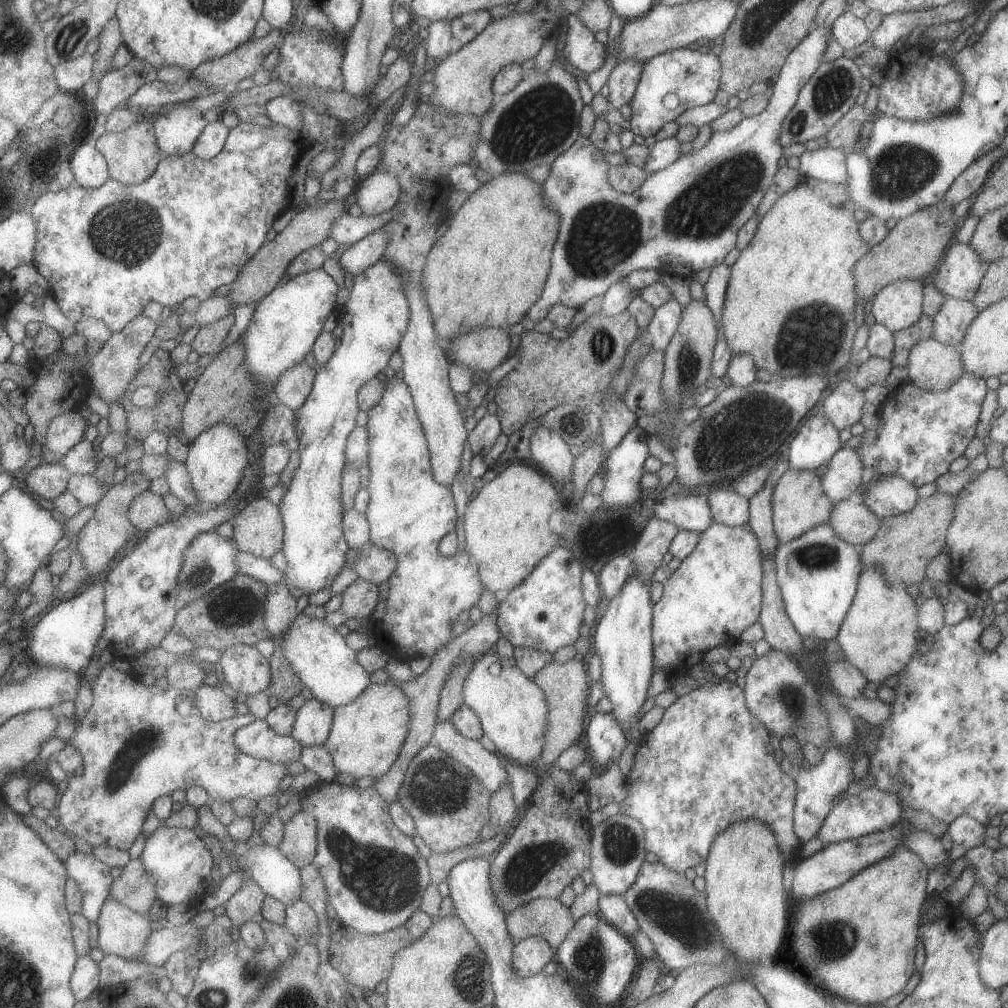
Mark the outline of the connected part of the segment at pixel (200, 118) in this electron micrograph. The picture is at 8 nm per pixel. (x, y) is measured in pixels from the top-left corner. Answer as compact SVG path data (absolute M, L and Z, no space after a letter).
M192 106L169 108L157 117L158 144L166 156L184 156L194 153L198 140L209 126L203 112Z

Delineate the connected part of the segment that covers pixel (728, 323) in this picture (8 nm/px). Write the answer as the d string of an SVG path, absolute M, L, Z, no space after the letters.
M810 178L802 179L764 214L754 237L731 266L722 310L722 332L732 354L750 354L756 368L768 370L774 378L828 376L850 364L859 328L855 318L854 266L871 247L860 236L861 222L854 216L856 210L846 184Z

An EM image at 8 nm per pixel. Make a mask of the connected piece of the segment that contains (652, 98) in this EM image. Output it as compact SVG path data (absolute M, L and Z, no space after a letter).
M678 48L653 56L645 62L637 92L633 95L631 131L636 136L654 136L664 124L676 120L686 110L712 103L721 81L719 56L690 48Z

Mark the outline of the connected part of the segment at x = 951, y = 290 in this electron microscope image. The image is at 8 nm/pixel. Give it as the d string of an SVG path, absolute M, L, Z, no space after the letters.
M953 241L929 281L946 297L973 301L987 266L970 244Z

